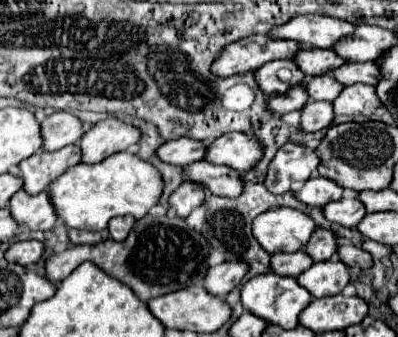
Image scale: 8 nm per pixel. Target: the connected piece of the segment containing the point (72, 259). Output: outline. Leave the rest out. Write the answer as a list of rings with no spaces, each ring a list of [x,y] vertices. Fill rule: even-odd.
[[[176,215],[162,217],[142,217],[132,227],[124,241],[106,239],[100,245],[74,245],[62,253],[52,253],[46,259],[46,279],[60,283],[66,279],[80,263],[90,261],[100,267],[110,277],[128,285],[140,301],[148,301],[190,285],[200,285],[208,271],[208,241],[194,229],[186,225],[184,219]]]

